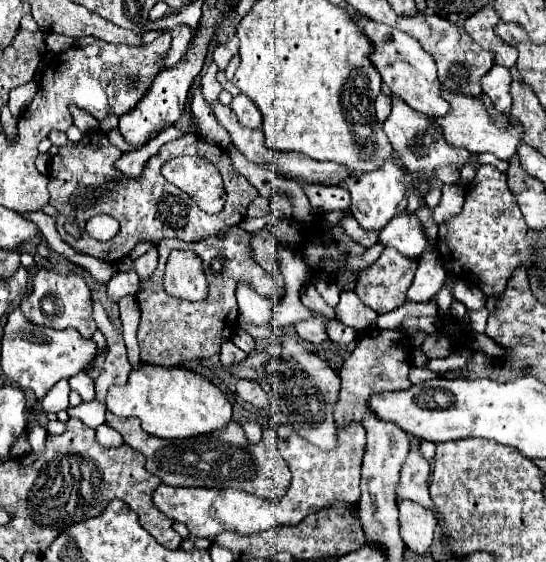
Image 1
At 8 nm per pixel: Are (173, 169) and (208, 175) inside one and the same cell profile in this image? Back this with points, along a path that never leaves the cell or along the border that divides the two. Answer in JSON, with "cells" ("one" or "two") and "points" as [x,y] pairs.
{"cells":"one","points":[[189,173]]}

